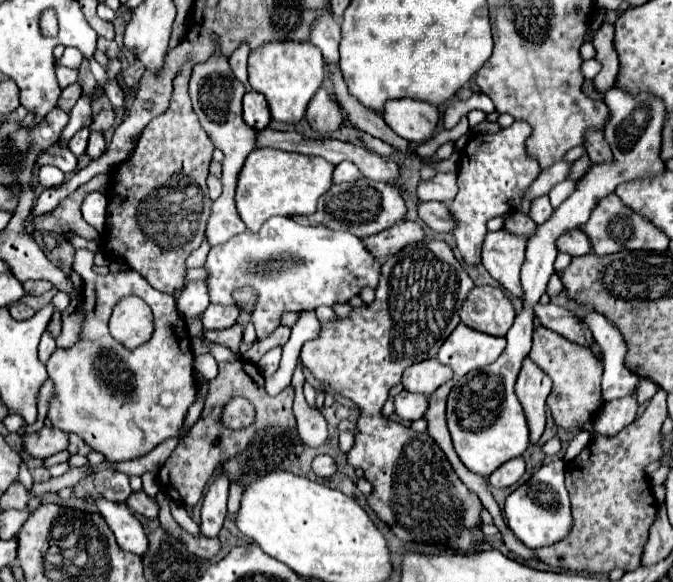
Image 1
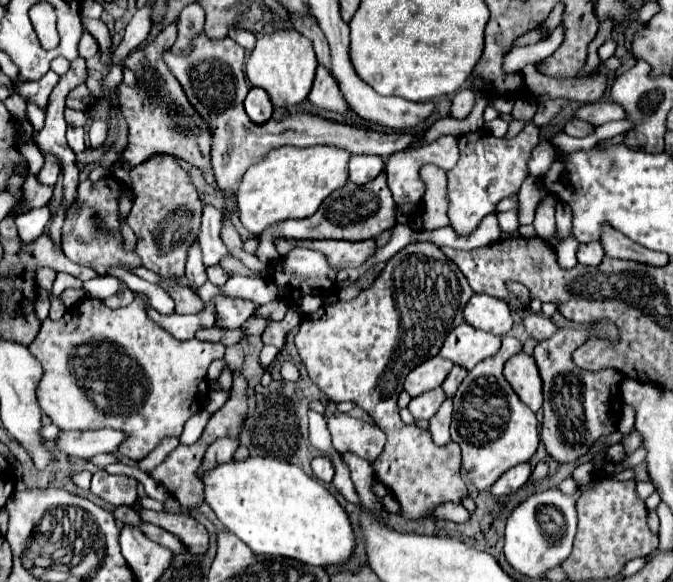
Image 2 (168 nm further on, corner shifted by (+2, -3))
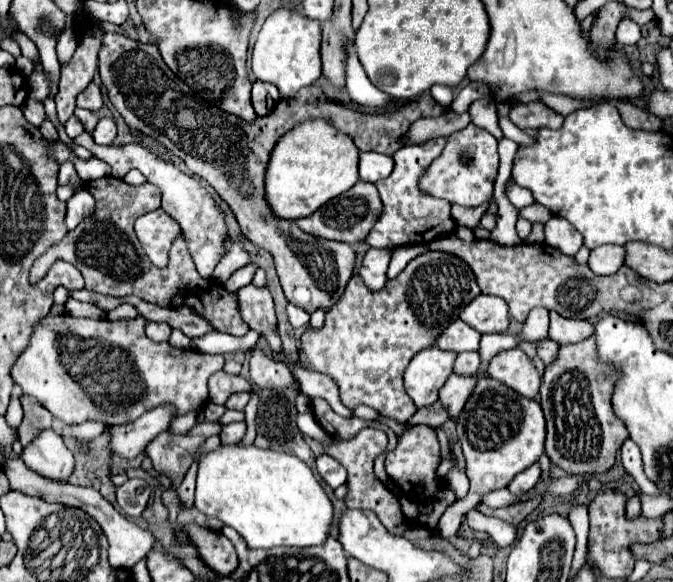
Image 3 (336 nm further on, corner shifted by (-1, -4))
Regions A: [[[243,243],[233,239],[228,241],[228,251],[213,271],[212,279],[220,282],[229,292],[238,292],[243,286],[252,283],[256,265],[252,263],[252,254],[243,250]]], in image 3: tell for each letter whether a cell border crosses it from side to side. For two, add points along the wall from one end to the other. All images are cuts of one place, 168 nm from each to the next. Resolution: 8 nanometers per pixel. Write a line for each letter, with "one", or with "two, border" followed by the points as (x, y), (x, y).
A: two, border (251, 263), (237, 269), (224, 284)

